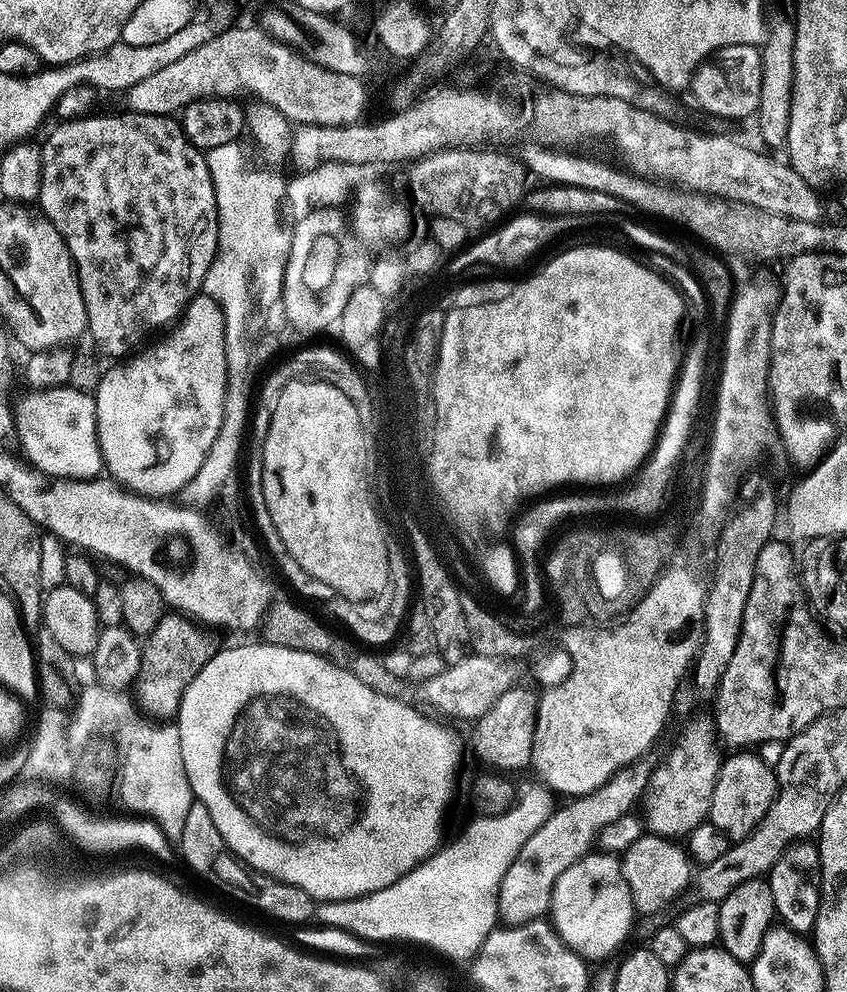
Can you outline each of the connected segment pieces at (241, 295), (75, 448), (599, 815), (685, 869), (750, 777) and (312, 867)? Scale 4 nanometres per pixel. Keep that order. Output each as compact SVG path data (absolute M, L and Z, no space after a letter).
M227 144L214 146L206 152L210 178L220 181L216 198L218 246L214 262L210 270L206 270L202 292L220 304L224 317L237 316L244 320L252 308L252 292L260 300L281 295L292 238L289 229L280 225L285 181L280 181L272 172L255 172L248 168L238 149L236 144Z
M71 386L40 388L28 392L20 401L15 401L15 435L20 436L27 463L37 472L43 472L49 478L61 480L91 480L101 475L104 468L104 455L100 453L100 439L96 429L96 402L89 393Z
M629 766L623 768L621 772L614 773L601 788L594 790L589 796L578 796L569 799L564 802L561 808L559 805L553 811L552 816L546 818L546 822L530 836L526 846L522 846L518 858L514 858L510 870L506 870L506 878L502 878L502 886L498 894L498 910L500 911L499 919L505 925L529 924L532 920L541 919L551 909L552 891L556 886L556 880L562 874L566 874L566 870L570 870L583 856L589 855L590 849L596 841L596 835L603 828L610 826L610 822L629 815L635 800L637 803L641 799L645 788L648 786L650 772L647 767L645 769L640 767Z
M641 834L619 857L620 869L630 886L630 898L641 917L652 916L672 904L683 892L689 891L694 875L694 864L683 847L678 848L671 839Z
M740 750L737 756L723 761L714 786L708 820L728 835L729 841L745 840L762 822L762 818L776 801L776 773L773 765L760 760L759 755Z
M257 643L217 650L186 688L178 713L182 762L186 766L192 795L210 810L229 852L261 876L272 876L281 884L293 884L306 890L306 894L310 894L316 902L368 896L398 882L425 860L437 855L441 847L440 835L444 832L444 815L456 792L456 771L460 768L460 744L455 734L446 725L439 724L444 723L439 719L431 720L418 709L403 704L403 699L370 690L370 686L358 682L347 667L331 664L327 655L290 649L284 645Z

